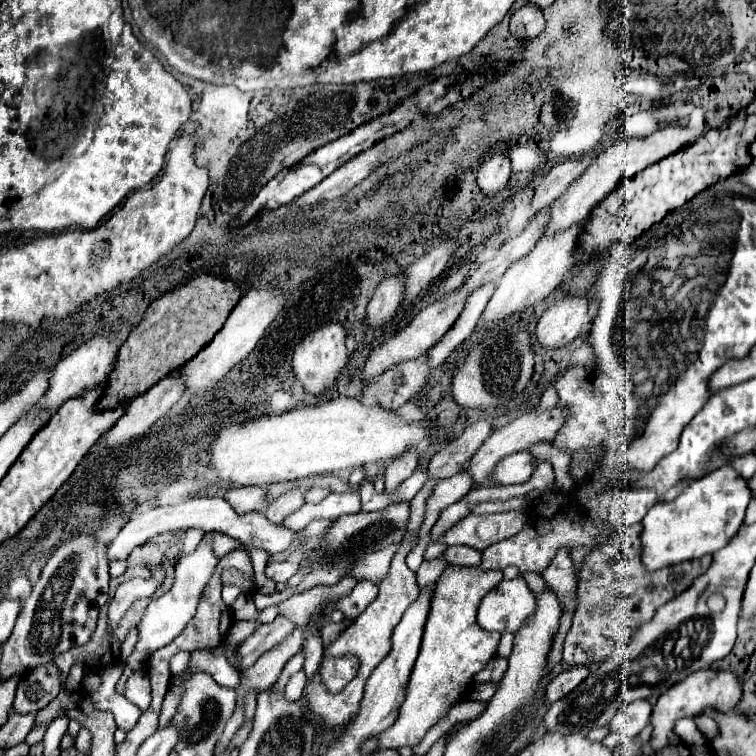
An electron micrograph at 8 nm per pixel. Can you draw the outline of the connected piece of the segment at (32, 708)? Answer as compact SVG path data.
M40 665L38 669L28 671L16 689L14 711L16 713L38 713L44 709L62 687L62 673L58 665Z

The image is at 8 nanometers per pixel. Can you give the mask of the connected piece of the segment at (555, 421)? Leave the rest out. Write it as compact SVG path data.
M558 405L552 407L552 409L540 409L540 407L536 407L536 409L532 409L532 411L526 411L524 415L520 415L520 417L514 419L512 423L504 425L502 429L496 429L496 431L482 443L482 447L480 447L480 449L474 453L474 457L472 457L472 463L470 463L470 467L468 467L468 473L474 477L476 483L486 481L486 479L490 477L494 465L496 465L502 457L512 455L512 453L516 453L516 451L526 451L526 449L534 447L536 443L542 443L542 441L552 441L552 439L556 437L556 433L562 429L564 417L566 417L566 413L564 413L564 409L560 409Z

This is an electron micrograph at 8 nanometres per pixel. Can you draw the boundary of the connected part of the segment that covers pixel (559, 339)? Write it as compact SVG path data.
M588 295L556 299L550 307L546 307L536 325L538 343L546 349L556 349L572 343L592 321L588 315L588 303Z

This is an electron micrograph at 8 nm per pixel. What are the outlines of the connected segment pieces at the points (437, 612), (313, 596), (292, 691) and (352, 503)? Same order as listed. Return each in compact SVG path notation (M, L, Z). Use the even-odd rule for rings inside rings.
M448 565L438 581L430 601L430 613L422 635L420 653L412 669L406 699L400 707L396 723L386 729L378 739L378 749L398 749L402 745L414 747L422 741L426 731L448 713L458 701L462 691L474 687L472 675L482 671L486 663L496 655L500 633L484 631L476 623L476 609L480 599L502 581L502 571L482 571L478 567L454 567Z
M342 577L332 587L314 587L314 589L308 589L304 593L298 593L298 595L286 599L284 603L270 606L259 612L257 622L259 624L270 623L279 614L283 614L288 619L292 619L296 625L304 625L304 623L308 623L318 613L318 609L322 607L324 601L332 601L332 599L344 597L346 593L352 591L354 585L356 585L356 579Z
M298 671L290 677L288 685L286 685L286 697L290 701L298 701L302 697L302 691L304 691L304 683L306 683L306 675L304 671Z
M330 493L320 503L304 503L296 513L284 517L282 525L292 531L302 531L314 519L338 519L348 513L360 511L360 495L354 493Z

